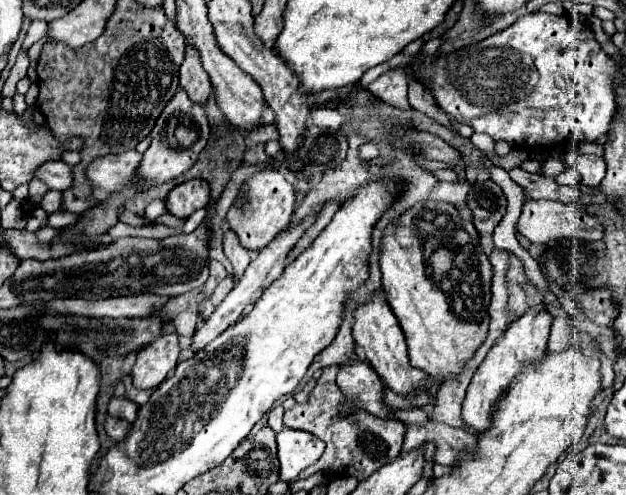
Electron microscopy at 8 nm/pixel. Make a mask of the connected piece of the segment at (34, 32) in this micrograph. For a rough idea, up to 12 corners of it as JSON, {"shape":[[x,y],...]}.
{"shape":[[33,22],[27,30],[23,48],[47,34],[49,22]]}

